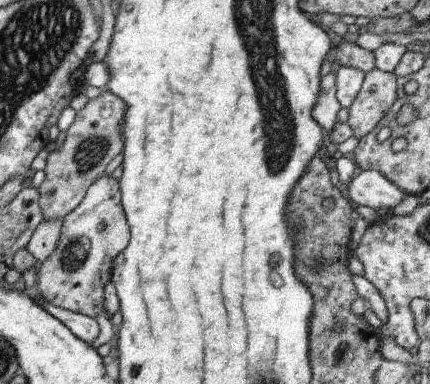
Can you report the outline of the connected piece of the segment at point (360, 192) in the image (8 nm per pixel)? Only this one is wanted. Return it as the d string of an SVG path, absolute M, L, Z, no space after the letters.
M373 169L356 171L346 184L347 200L353 205L369 206L369 208L394 207L404 192L389 182L380 172Z

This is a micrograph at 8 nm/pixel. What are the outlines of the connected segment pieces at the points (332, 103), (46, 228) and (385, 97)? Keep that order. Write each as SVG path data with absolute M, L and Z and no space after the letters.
M332 70L331 74L325 74L321 78L321 94L319 94L319 98L317 98L317 102L313 104L313 110L311 110L315 122L327 134L332 129L334 120L336 119L335 114L341 108L335 98L335 89L334 70Z
M41 219L41 222L32 230L32 235L26 244L26 249L33 255L37 265L45 260L55 248L60 235L62 220Z
M373 69L364 74L356 98L348 106L346 125L351 129L352 137L359 140L369 131L373 131L380 118L391 108L396 99L396 77L393 72L382 72Z

